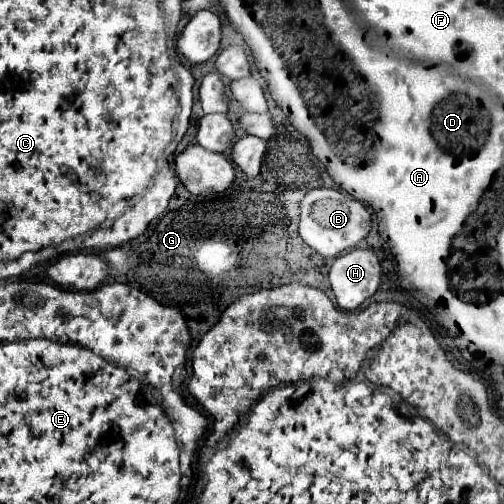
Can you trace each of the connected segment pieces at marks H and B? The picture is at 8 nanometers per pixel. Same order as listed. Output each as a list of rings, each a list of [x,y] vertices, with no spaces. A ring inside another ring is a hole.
[[[354,249],[336,257],[328,277],[338,305],[352,311],[376,293],[382,269],[372,249]]]
[[[314,189],[300,203],[300,237],[324,257],[336,257],[342,251],[358,245],[372,229],[372,215],[368,209],[354,201],[346,191],[338,189]]]

